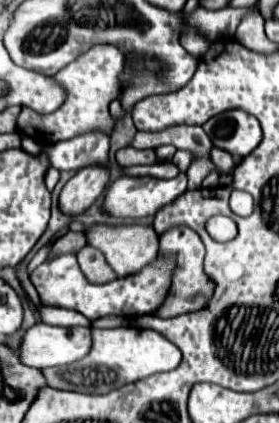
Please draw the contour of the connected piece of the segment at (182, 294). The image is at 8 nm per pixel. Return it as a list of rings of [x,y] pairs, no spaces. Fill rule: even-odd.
[[[185,226],[171,228],[169,232],[165,232],[159,238],[159,248],[161,248],[165,258],[175,254],[175,268],[173,268],[175,272],[171,274],[171,287],[169,294],[167,294],[169,298],[163,300],[163,304],[155,310],[155,314],[163,316],[163,318],[171,318],[171,316],[179,316],[179,314],[185,314],[185,312],[195,312],[195,310],[201,310],[203,306],[207,306],[207,300],[213,294],[213,282],[203,272],[205,246],[203,246],[199,234],[185,228]]]

